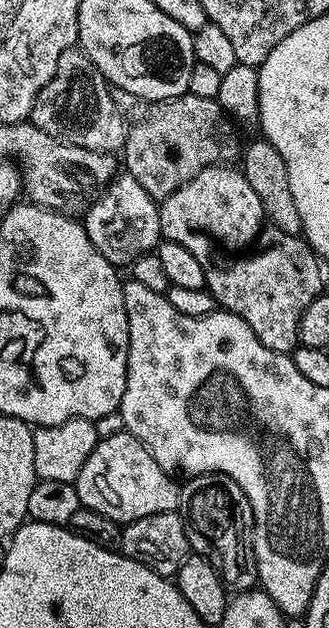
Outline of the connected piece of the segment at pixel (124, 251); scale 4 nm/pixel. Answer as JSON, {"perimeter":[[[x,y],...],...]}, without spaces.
{"perimeter":[[[129,172],[116,176],[91,202],[87,212],[82,214],[81,224],[93,247],[97,247],[97,251],[116,267],[130,267],[141,255],[158,250],[163,237],[159,205]]]}

